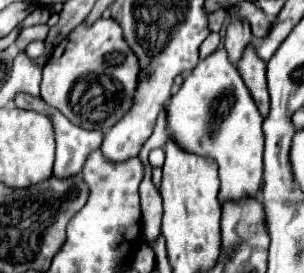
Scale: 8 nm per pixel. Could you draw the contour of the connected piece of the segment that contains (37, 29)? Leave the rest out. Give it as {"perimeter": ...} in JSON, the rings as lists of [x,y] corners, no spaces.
{"perimeter":[[[41,24],[41,26],[29,26],[29,28],[25,28],[21,34],[19,34],[19,38],[17,38],[17,48],[19,50],[25,50],[25,46],[29,44],[29,42],[33,42],[33,40],[43,40],[45,36],[47,36],[47,32],[49,32],[49,26],[47,24]]]}

